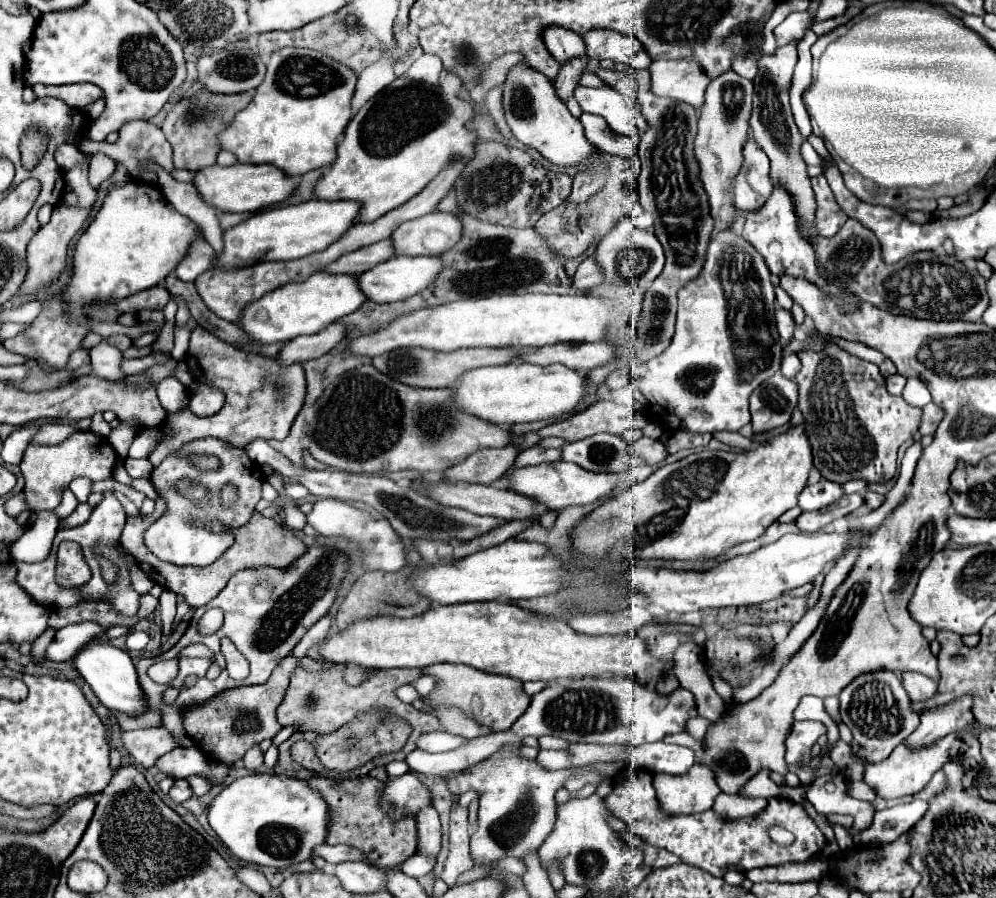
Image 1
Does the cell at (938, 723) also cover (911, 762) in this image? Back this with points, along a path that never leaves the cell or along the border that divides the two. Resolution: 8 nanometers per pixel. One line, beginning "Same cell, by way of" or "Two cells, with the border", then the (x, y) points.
Two cells, with the border (903, 744), (908, 749), (911, 749), (911, 752), (921, 752), (922, 749), (933, 748), (935, 744), (945, 740), (947, 736), (969, 735), (975, 739)

